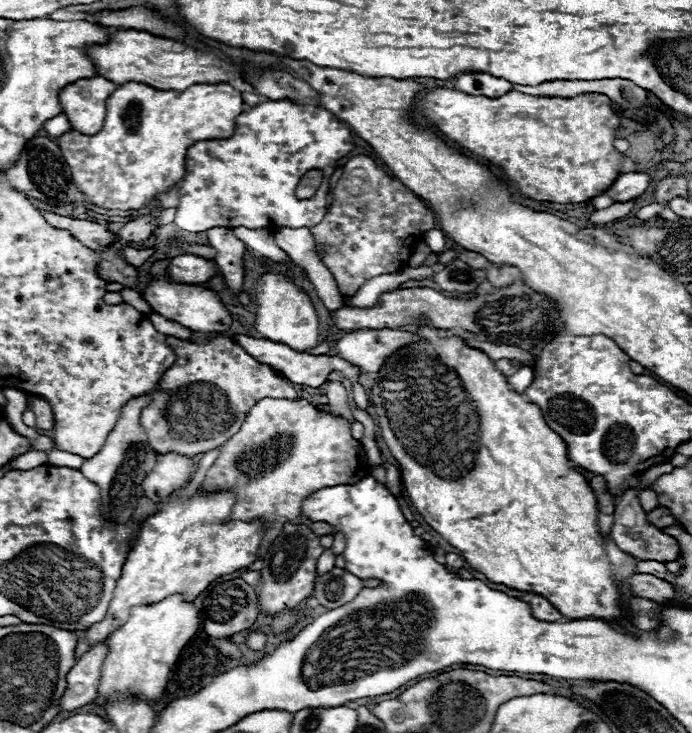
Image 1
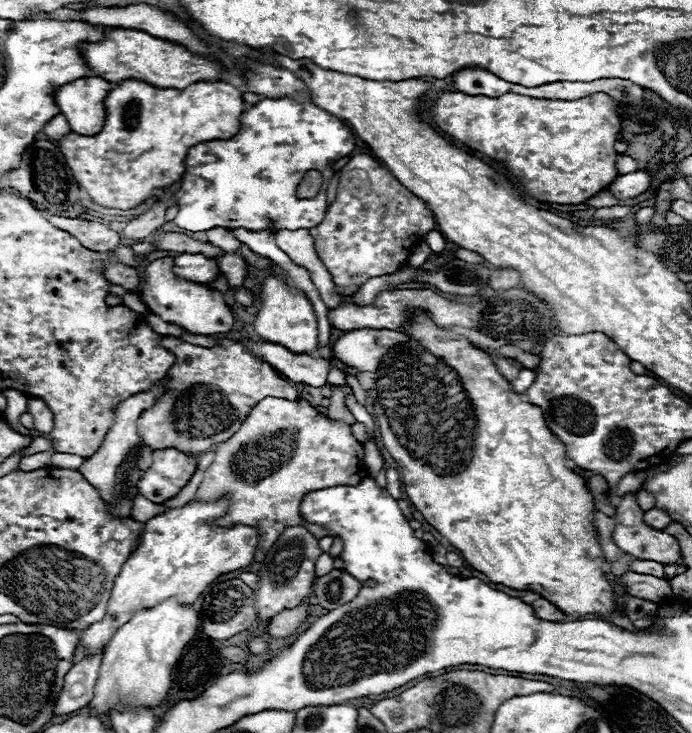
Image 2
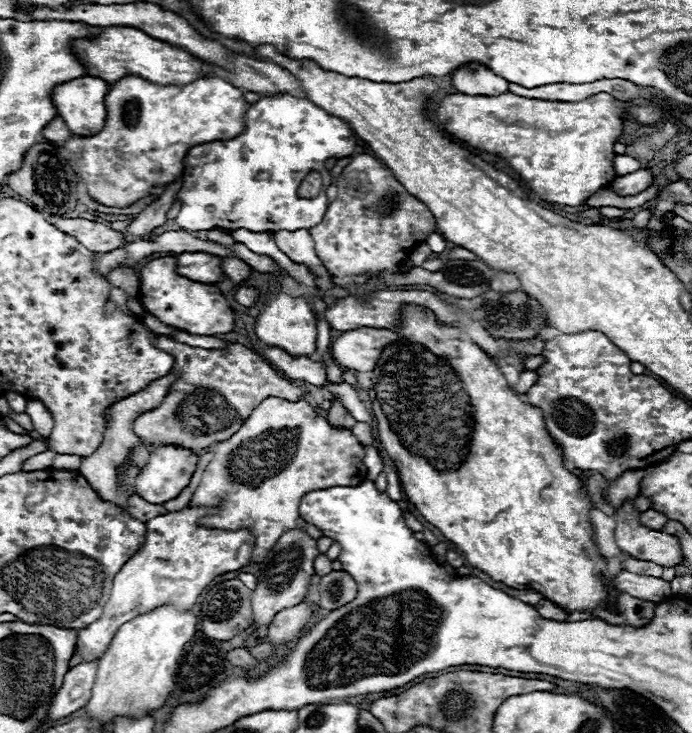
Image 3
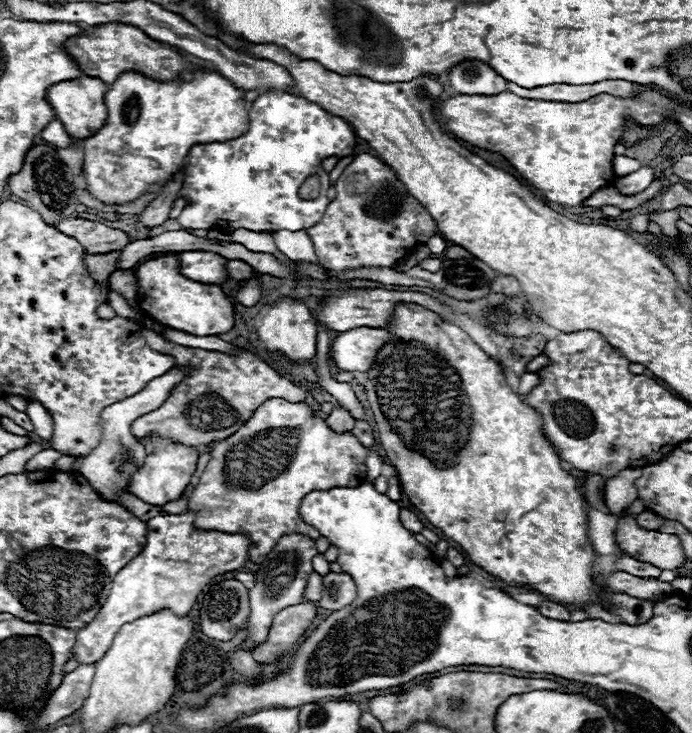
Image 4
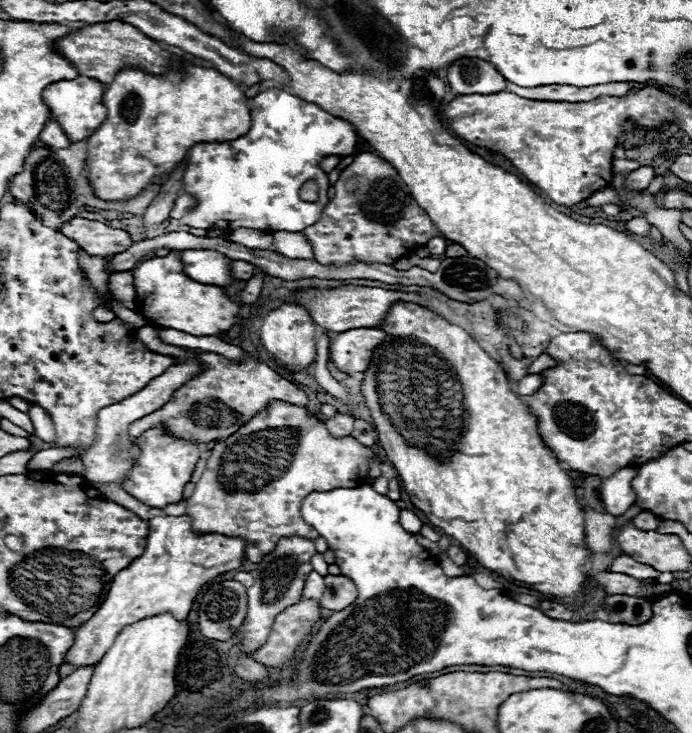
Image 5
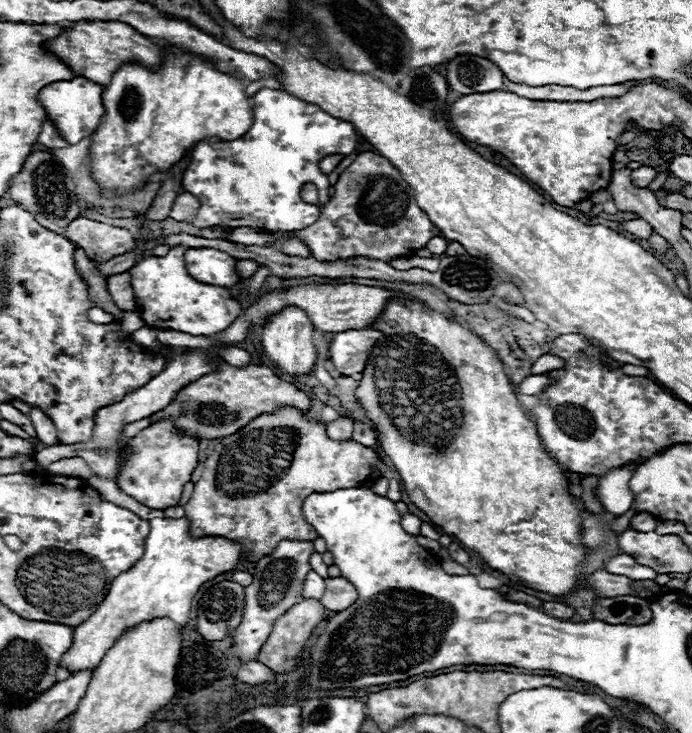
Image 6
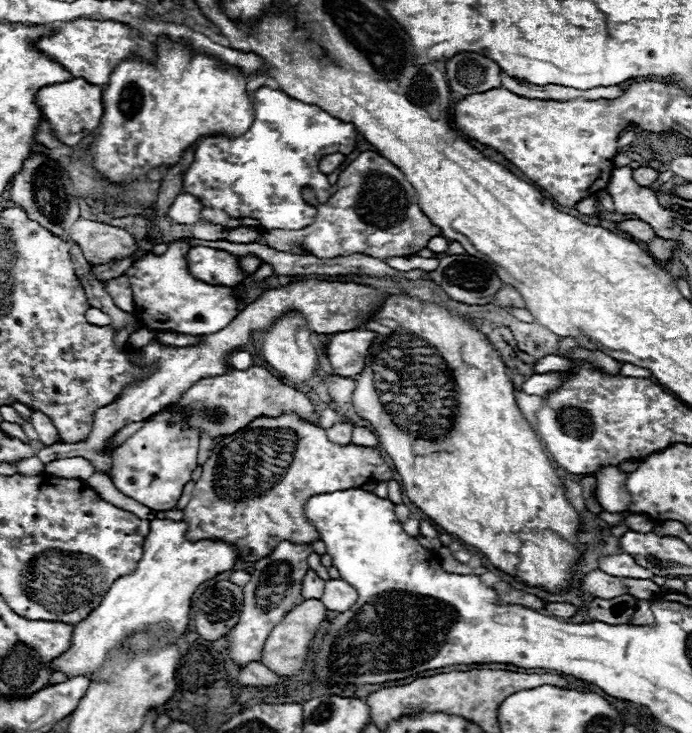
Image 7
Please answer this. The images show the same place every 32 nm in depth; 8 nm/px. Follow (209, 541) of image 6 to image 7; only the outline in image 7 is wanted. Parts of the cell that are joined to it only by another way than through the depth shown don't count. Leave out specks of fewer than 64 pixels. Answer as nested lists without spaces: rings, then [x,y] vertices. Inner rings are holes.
[[[150,520],[150,534],[146,536],[144,554],[138,568],[132,574],[120,576],[114,580],[102,604],[94,608],[94,612],[78,622],[72,630],[72,646],[52,662],[56,670],[68,674],[68,678],[78,674],[88,674],[90,678],[98,676],[98,670],[104,658],[114,650],[130,632],[136,632],[148,624],[156,624],[160,620],[168,620],[174,628],[174,636],[180,636],[186,630],[190,600],[198,586],[220,572],[232,570],[238,560],[238,550],[224,540],[196,540],[190,542],[186,538],[188,522],[180,520]]]

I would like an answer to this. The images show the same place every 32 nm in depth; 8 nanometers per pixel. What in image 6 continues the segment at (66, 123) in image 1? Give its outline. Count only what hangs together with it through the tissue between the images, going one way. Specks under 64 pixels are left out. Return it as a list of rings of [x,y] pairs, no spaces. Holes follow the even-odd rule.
[[[46,120],[46,122],[42,124],[38,142],[42,142],[46,148],[66,148],[66,146],[68,146],[68,142],[60,136],[58,128],[56,128],[50,120]]]

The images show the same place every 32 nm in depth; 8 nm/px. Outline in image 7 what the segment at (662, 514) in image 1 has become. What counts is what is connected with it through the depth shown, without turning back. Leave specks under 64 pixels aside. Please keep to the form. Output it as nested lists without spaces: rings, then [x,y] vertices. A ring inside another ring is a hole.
[[[632,514],[628,520],[628,528],[634,532],[652,532],[654,520],[648,514]]]

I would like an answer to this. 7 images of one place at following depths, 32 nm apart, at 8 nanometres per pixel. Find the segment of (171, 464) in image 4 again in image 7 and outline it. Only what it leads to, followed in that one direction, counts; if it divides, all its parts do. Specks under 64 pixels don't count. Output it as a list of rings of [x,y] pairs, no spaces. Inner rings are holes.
[[[160,410],[134,436],[116,448],[112,480],[122,494],[152,510],[176,508],[184,484],[190,482],[190,476],[198,466],[196,456],[200,440],[198,430],[184,426],[182,418],[184,412],[170,414]]]

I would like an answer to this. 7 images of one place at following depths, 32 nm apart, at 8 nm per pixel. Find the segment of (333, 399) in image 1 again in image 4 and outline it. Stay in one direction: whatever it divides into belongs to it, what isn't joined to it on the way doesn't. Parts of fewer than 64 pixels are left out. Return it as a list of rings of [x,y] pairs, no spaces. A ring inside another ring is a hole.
[[[334,406],[334,410],[330,412],[330,416],[326,418],[326,422],[330,424],[332,430],[336,432],[350,432],[354,428],[354,418],[348,414],[348,410],[340,408],[340,406]]]

